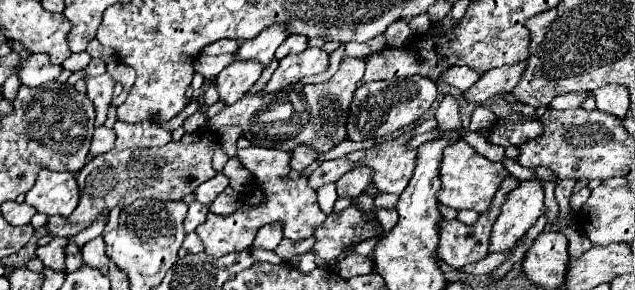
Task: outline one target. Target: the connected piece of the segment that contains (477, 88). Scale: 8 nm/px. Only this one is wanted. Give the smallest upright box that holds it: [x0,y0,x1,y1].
[465,61,527,105]

